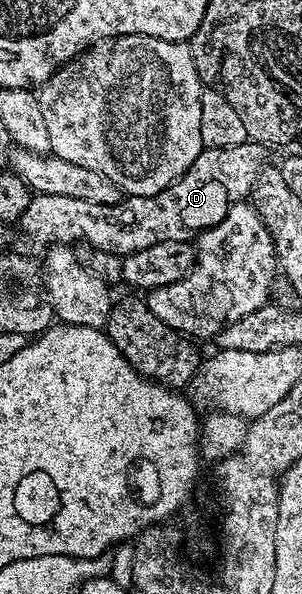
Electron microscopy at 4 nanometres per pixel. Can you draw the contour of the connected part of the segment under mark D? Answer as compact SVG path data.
M252 142L230 148L205 148L199 154L199 158L195 158L193 165L159 194L129 196L122 199L119 204L96 204L83 202L83 198L63 198L59 194L37 194L21 215L19 228L29 236L38 236L41 240L53 240L49 242L57 246L73 246L86 240L94 248L113 252L122 258L130 256L135 250L147 250L147 246L155 246L159 242L172 240L189 242L194 239L192 236L196 232L205 232L208 228L216 229L220 226L229 207L252 193L257 176L266 163L265 152L267 152L266 145Z

